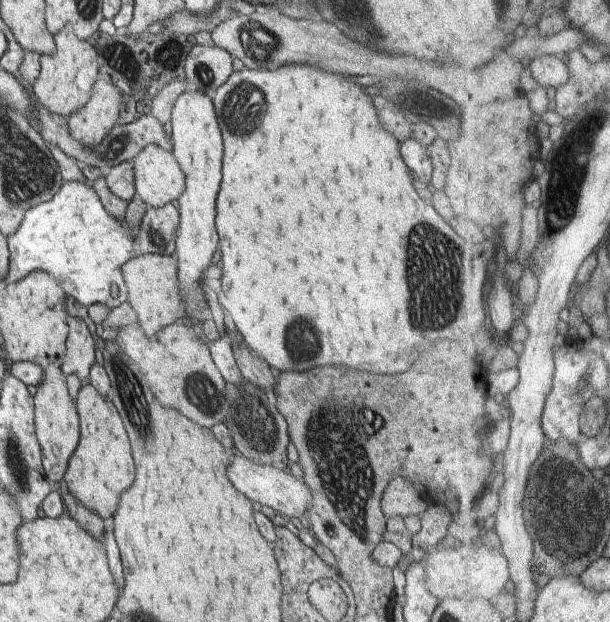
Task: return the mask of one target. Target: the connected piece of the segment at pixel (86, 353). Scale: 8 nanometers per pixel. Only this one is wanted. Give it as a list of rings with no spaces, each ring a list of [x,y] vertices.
[[[70,317],[68,327],[66,355],[62,371],[66,376],[71,373],[78,375],[82,384],[86,384],[88,383],[91,367],[95,363],[96,341],[83,319]]]

